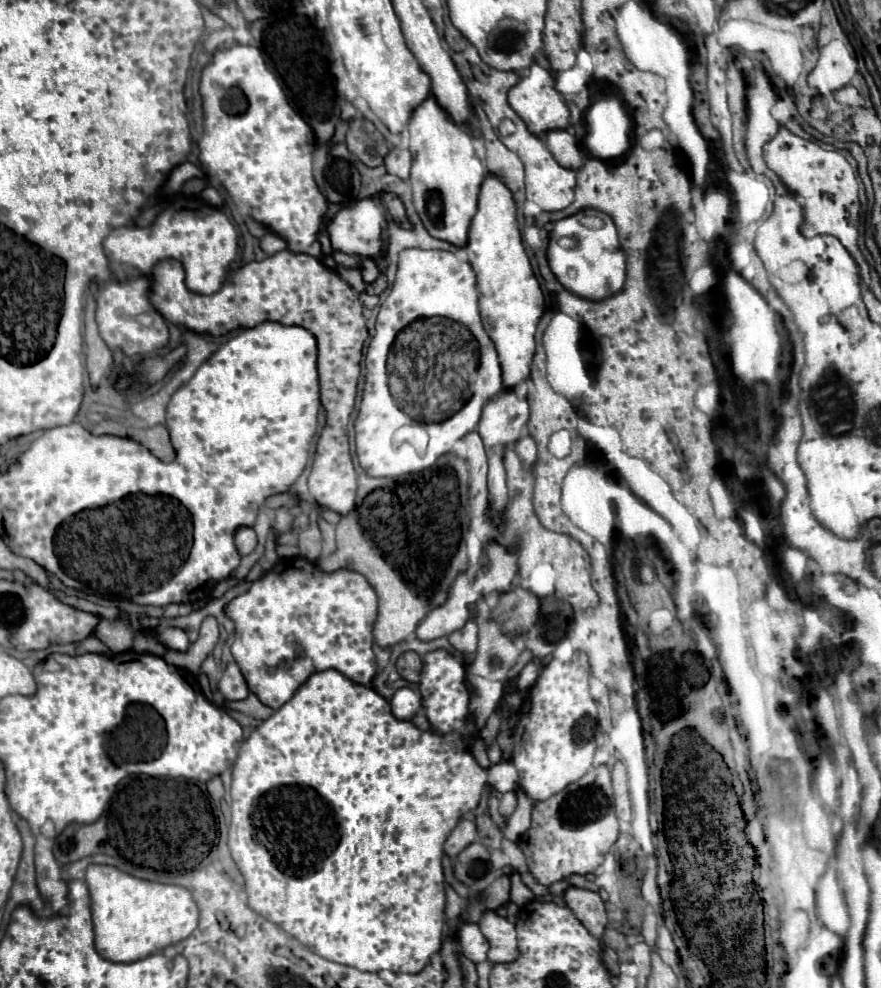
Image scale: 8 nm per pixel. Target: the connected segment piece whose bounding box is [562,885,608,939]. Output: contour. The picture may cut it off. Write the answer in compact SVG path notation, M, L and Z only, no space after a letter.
M570 885L564 895L562 895L564 903L572 909L572 913L576 915L576 919L594 935L594 937L602 937L604 935L604 927L608 923L606 917L606 909L604 909L604 901L598 893L590 891L590 889L582 889L582 887L574 887Z

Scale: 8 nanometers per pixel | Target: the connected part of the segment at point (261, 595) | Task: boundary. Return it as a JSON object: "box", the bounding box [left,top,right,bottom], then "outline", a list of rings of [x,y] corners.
{"box":[224,557,376,709],"outline":[[[304,557],[282,559],[224,611],[236,625],[230,651],[250,691],[272,709],[280,709],[314,671],[336,669],[360,685],[370,685],[376,675],[372,651],[376,593],[356,571],[324,573]]]}

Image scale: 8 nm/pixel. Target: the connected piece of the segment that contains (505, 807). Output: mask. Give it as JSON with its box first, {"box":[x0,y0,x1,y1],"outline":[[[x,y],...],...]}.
{"box":[500,791,516,815],"outline":[[[508,791],[500,799],[500,813],[502,815],[510,815],[514,809],[516,809],[516,793],[514,791]]]}

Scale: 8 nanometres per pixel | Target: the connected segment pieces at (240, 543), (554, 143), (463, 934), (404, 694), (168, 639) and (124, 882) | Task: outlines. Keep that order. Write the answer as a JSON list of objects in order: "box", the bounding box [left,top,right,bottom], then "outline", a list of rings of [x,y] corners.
[{"box":[236,527,256,555],"outline":[[[240,527],[236,531],[236,549],[240,555],[248,555],[252,553],[256,547],[256,533],[250,527]]]},{"box":[546,131,584,171],"outline":[[[550,131],[546,133],[546,147],[562,167],[578,171],[584,165],[584,157],[576,145],[576,137],[570,131]]]},{"box":[458,923,490,963],"outline":[[[462,923],[460,931],[458,931],[458,939],[460,939],[460,949],[462,949],[464,957],[468,957],[474,963],[486,961],[486,953],[490,949],[490,945],[484,939],[484,935],[476,923]]]},{"box":[390,687,422,721],"outline":[[[402,687],[394,693],[390,705],[392,705],[392,713],[396,719],[410,721],[422,709],[422,697],[410,687]]]},{"box":[158,629,190,651],"outline":[[[164,629],[162,633],[158,633],[158,639],[168,649],[176,649],[176,651],[186,651],[190,645],[190,641],[182,629]]]},{"box":[86,865,198,963],"outline":[[[88,865],[86,885],[92,899],[96,949],[104,959],[120,963],[146,959],[186,939],[198,927],[198,905],[184,887],[138,879],[112,865]]]}]

